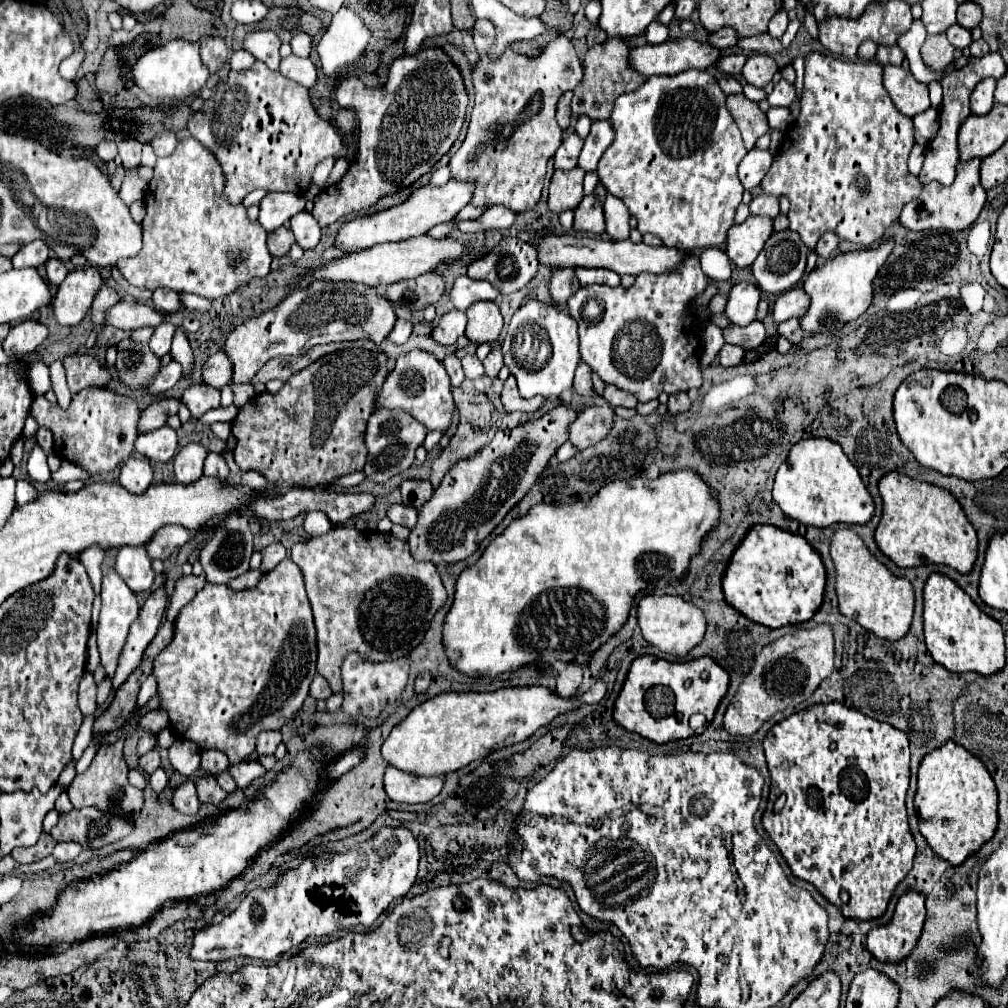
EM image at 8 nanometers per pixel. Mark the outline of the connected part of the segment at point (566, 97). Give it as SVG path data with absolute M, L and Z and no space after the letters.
M565 91L559 99L559 107L557 107L557 121L559 121L559 127L561 129L567 129L569 127L569 119L571 119L571 109L569 109L569 103L571 103L571 97L573 93L571 91Z

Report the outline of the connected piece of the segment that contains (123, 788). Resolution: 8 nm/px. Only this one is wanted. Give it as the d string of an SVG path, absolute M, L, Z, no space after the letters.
M117 739L117 743L111 743L109 747L101 747L89 769L85 773L79 773L71 781L71 785L67 787L67 795L75 809L97 807L99 811L107 811L109 807L119 807L123 813L137 813L143 807L143 791L127 781L129 767L123 759L123 741L125 739Z

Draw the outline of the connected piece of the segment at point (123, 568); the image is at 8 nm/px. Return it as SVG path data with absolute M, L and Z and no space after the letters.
M125 545L117 553L117 563L115 571L123 577L123 581L135 591L149 591L153 585L155 573L151 567L151 557L145 551L145 547L133 547Z

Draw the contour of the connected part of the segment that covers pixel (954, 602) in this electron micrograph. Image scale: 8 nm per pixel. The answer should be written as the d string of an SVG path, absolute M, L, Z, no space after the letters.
M933 573L925 583L925 641L933 659L951 673L975 671L991 677L1005 667L1003 627L985 615L957 583L947 575Z

